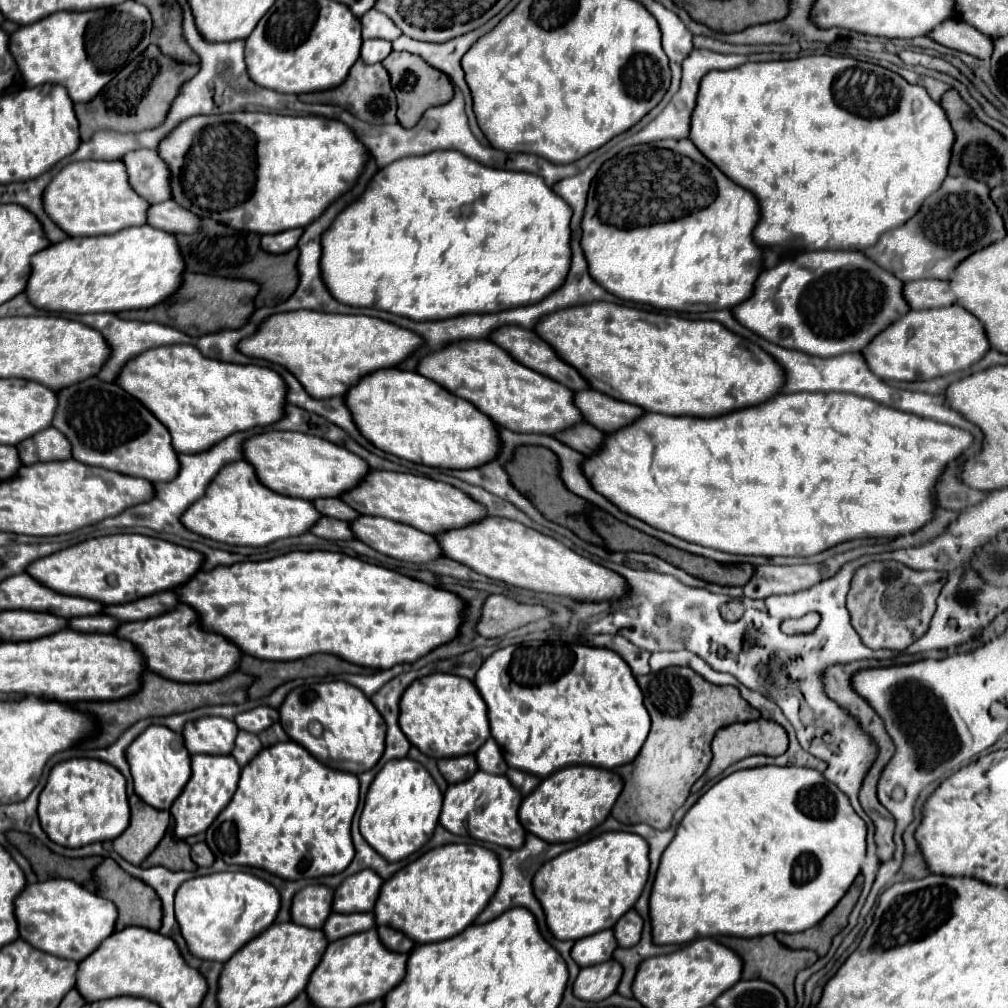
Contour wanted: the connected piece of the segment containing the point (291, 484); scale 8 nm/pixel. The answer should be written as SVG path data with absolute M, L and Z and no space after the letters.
M267 431L251 437L251 443L247 443L247 461L255 467L259 481L263 481L265 487L281 495L307 501L341 497L343 493L355 489L371 471L365 459L345 447L315 435L289 431Z

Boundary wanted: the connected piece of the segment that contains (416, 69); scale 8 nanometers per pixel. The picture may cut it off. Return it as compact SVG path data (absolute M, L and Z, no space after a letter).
M393 51L383 61L383 65L391 75L391 85L393 85L393 91L397 95L397 105L399 105L397 117L399 117L399 123L403 127L413 127L421 119L423 111L427 111L427 107L443 105L443 103L451 101L455 95L451 79L443 71L431 69L423 59L419 59L419 55L411 55L407 51L401 51L401 53Z

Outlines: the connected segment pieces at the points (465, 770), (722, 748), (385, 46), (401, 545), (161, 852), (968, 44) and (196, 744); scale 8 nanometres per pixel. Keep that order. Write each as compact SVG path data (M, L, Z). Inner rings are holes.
M461 755L461 757L449 757L437 761L441 775L447 783L459 783L467 777L471 777L477 771L475 755Z
M757 719L757 721L747 721L747 723L733 723L729 727L723 727L715 733L713 741L711 741L711 751L713 751L713 759L711 765L707 767L707 771L699 777L699 781L691 787L693 793L697 793L709 779L717 777L719 773L723 773L729 765L751 757L751 755L783 755L783 751L787 751L787 733L781 725L767 721L767 719Z
M367 39L361 47L361 59L365 63L379 63L391 53L391 43L385 39Z
M357 517L351 527L355 529L355 537L363 543L367 543L369 547L389 555L389 557L395 557L399 561L407 561L407 563L429 563L429 561L435 561L439 557L443 557L443 549L439 545L439 541L433 537L433 535L427 535L415 527L409 527L409 525L403 525L403 523L395 523L395 521L389 521L389 519L379 519L379 517Z
M169 829L165 837L159 841L159 845L155 847L155 851L141 865L143 867L163 865L171 871L195 871L197 865L191 861L189 851L191 847L185 841L175 839L175 833Z
M951 19L943 25L939 25L929 37L945 47L975 55L975 35L983 35L969 23L963 23L961 19Z
M201 717L185 723L183 739L191 755L229 755L233 751L237 725L231 719L223 717Z

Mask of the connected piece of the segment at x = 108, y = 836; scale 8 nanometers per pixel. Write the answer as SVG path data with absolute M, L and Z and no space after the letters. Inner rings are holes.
M69 759L57 763L39 797L39 821L43 831L63 847L83 847L97 841L111 841L129 825L129 803L125 793L125 777L113 765L99 759Z

